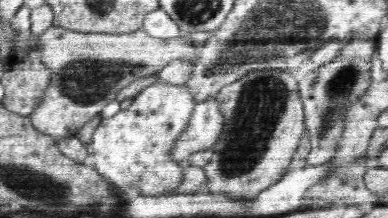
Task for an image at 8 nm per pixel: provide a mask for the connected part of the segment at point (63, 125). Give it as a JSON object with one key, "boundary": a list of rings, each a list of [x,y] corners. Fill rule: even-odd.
{"boundary":[[[53,26],[40,37],[28,31],[16,34],[16,38],[38,41],[34,49],[40,50],[40,60],[50,71],[47,88],[43,91],[40,103],[31,111],[29,120],[36,131],[50,136],[56,143],[66,137],[76,136],[92,117],[100,115],[110,101],[116,100],[118,92],[132,81],[157,73],[172,61],[195,64],[200,55],[200,50],[183,35],[161,40],[150,37],[144,30],[116,35],[79,33]]]}

